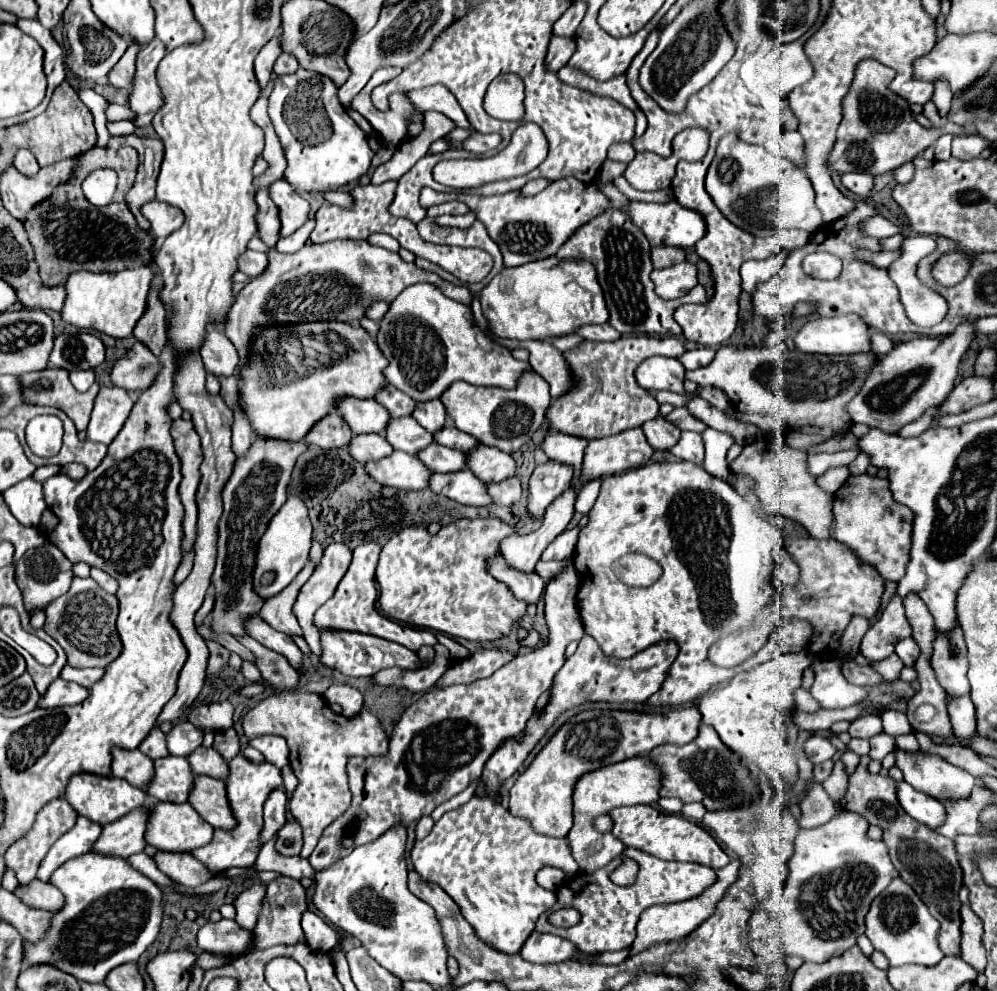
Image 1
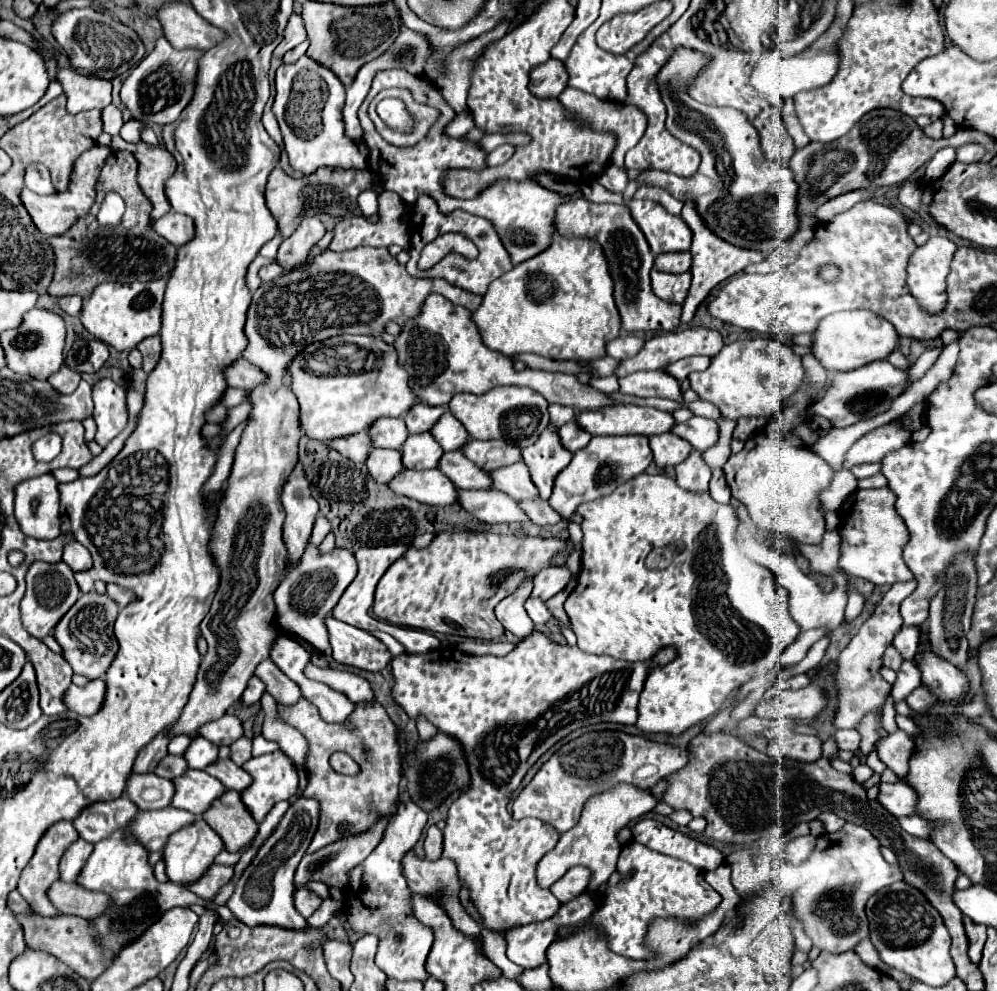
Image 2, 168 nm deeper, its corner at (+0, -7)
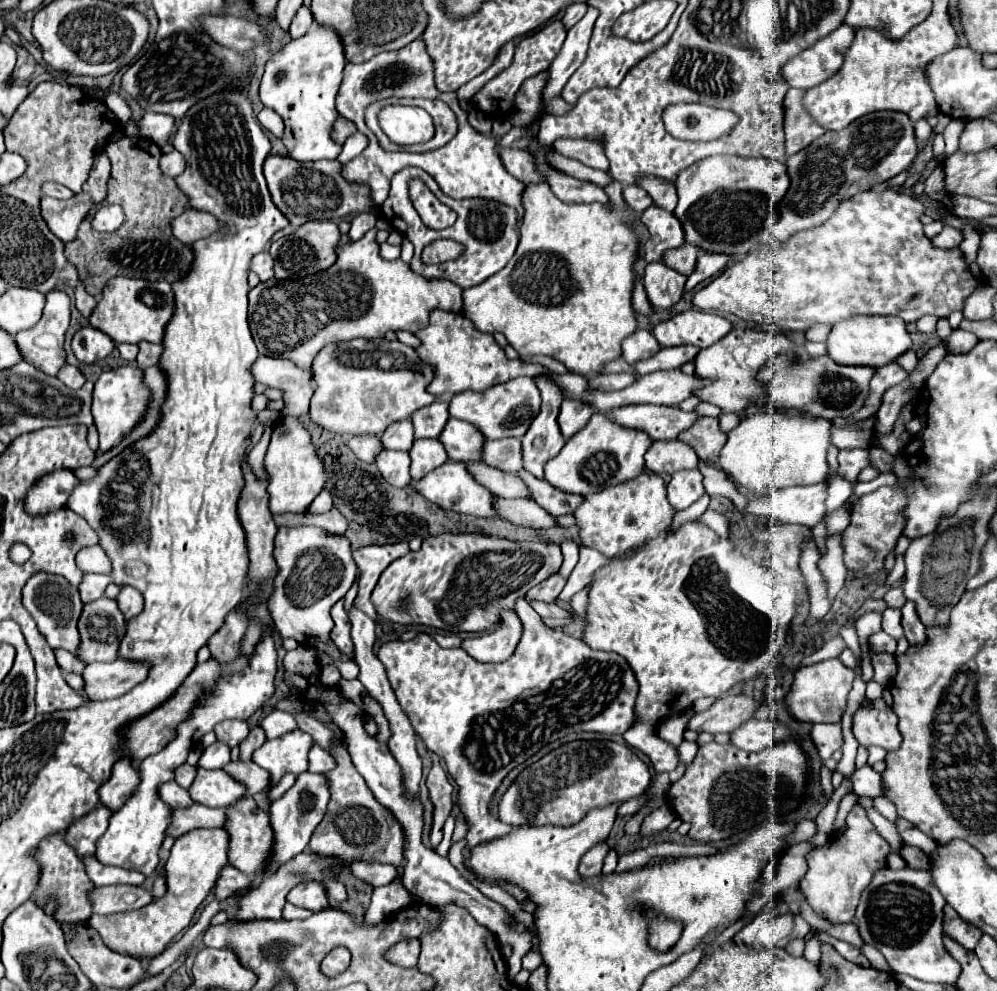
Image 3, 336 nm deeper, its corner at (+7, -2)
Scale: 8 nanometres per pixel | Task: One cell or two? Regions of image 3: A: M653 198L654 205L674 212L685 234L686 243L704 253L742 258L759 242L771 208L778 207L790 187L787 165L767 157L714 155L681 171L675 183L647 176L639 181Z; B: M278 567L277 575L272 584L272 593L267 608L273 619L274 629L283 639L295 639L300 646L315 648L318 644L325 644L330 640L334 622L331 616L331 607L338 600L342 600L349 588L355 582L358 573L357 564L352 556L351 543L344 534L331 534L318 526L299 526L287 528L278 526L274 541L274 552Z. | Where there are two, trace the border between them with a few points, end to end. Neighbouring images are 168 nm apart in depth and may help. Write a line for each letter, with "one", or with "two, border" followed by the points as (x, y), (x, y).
A: two, border (673, 184), (677, 194), (674, 211)
B: one

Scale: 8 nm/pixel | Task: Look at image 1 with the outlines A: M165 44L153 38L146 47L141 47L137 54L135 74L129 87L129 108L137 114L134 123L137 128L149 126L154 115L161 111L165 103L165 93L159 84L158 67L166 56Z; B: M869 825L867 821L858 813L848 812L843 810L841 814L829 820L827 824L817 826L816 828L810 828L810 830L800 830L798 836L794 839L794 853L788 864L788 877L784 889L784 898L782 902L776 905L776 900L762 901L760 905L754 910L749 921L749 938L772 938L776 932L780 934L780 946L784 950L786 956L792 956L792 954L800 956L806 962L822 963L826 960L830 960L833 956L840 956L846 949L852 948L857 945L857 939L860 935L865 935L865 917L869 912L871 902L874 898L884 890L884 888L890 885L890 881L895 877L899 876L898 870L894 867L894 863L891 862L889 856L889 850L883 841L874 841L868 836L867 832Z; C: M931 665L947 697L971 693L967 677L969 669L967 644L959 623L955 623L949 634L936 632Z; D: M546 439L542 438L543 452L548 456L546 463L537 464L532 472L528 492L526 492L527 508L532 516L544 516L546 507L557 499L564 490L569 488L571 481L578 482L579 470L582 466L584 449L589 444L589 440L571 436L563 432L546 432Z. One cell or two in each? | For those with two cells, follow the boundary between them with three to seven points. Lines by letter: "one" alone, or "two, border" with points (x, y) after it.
A: one
B: one
C: one
D: two, border (548, 459), (567, 463), (573, 469), (573, 480)

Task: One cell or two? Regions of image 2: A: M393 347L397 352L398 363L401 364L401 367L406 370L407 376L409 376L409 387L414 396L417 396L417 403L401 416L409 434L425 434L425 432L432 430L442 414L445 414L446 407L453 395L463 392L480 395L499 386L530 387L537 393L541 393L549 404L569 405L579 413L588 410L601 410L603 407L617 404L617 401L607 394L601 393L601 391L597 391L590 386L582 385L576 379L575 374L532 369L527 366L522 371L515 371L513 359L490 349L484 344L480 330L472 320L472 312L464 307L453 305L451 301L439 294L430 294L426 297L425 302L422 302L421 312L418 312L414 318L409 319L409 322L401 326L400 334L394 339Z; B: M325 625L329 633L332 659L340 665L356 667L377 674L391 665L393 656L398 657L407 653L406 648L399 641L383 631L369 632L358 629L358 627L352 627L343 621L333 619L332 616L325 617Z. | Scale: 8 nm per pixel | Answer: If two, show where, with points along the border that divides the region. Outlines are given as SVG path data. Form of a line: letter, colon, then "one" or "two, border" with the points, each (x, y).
A: two, border (417, 402), (420, 401), (445, 407)
B: two, border (368, 632), (377, 637), (393, 655)

